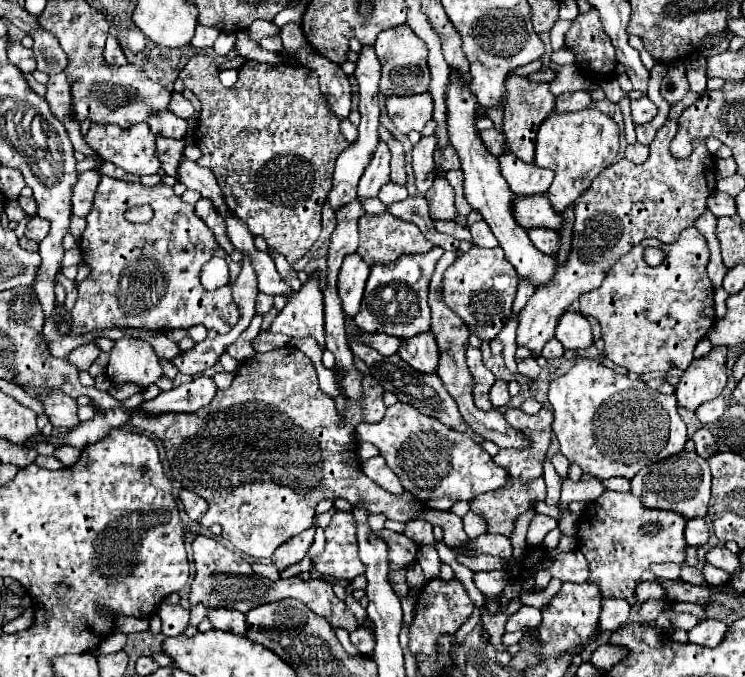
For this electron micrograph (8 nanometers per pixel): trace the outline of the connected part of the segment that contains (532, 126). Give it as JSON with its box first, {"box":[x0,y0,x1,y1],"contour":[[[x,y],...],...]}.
{"box":[504,75,554,163],"contour":[[[512,75],[506,79],[508,103],[504,109],[504,135],[510,145],[510,151],[526,163],[534,161],[534,135],[542,125],[542,119],[554,111],[554,95],[546,83],[532,83],[528,77]]]}

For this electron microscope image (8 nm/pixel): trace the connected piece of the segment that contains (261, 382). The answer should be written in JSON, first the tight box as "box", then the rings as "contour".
{"box":[128,345,468,559],"contour":[[[284,345],[264,355],[254,355],[244,359],[234,373],[234,381],[228,389],[216,391],[214,399],[190,413],[160,413],[146,415],[140,409],[132,411],[128,421],[130,427],[152,433],[166,447],[166,459],[172,469],[172,477],[182,483],[184,489],[190,489],[208,501],[208,511],[198,519],[202,527],[210,527],[218,523],[222,527],[222,537],[234,545],[234,549],[254,557],[266,559],[272,557],[276,547],[280,547],[290,537],[302,533],[304,529],[314,525],[314,507],[322,499],[346,499],[356,507],[362,503],[370,513],[384,513],[388,519],[406,523],[408,519],[424,519],[432,525],[440,525],[444,529],[444,543],[454,549],[468,541],[462,519],[452,511],[436,511],[424,507],[414,495],[402,493],[392,495],[372,483],[362,473],[362,463],[358,459],[358,441],[356,441],[356,425],[358,423],[378,423],[384,417],[386,405],[382,401],[382,385],[372,377],[364,375],[362,379],[364,397],[360,403],[346,401],[348,409],[342,415],[336,409],[336,401],[326,395],[318,387],[318,377],[312,367],[312,361],[296,347]]]}

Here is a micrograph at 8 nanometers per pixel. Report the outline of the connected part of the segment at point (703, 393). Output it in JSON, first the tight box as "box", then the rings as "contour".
{"box":[676,347,726,411],"contour":[[[714,347],[708,355],[694,359],[680,377],[676,401],[688,411],[696,411],[702,403],[720,397],[726,387],[726,347]]]}

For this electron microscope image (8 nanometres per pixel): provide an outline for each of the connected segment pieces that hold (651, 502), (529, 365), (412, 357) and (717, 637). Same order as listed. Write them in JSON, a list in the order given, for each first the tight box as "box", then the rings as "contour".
[{"box":[630,451,712,519],"contour":[[[682,451],[678,455],[662,459],[660,463],[642,467],[642,471],[638,471],[630,479],[630,493],[638,497],[648,509],[674,511],[684,519],[694,519],[694,517],[704,519],[710,501],[710,481],[712,475],[706,459],[702,459],[696,451],[692,453]]]},{"box":[516,359,540,379],"contour":[[[522,359],[522,361],[516,361],[516,363],[518,363],[518,373],[520,375],[526,375],[526,377],[534,379],[540,373],[540,367],[534,359]]]},{"box":[398,331,438,373],"contour":[[[424,331],[422,335],[414,335],[406,339],[398,351],[398,355],[420,373],[436,373],[438,367],[438,343],[432,331]]]},{"box":[688,619,726,647],"contour":[[[704,619],[688,631],[688,641],[696,645],[716,647],[724,639],[724,633],[726,633],[726,625],[722,621]]]}]

